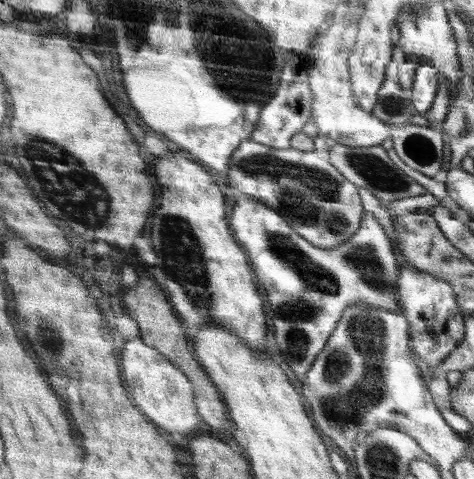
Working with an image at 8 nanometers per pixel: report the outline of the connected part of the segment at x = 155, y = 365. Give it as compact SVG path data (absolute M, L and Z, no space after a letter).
M139 337L123 341L121 350L121 362L123 363L124 381L128 390L131 390L132 398L136 398L136 404L154 424L160 424L160 428L168 432L182 432L190 434L198 428L198 414L196 414L196 399L192 381L179 370L163 354L154 347L147 346Z

